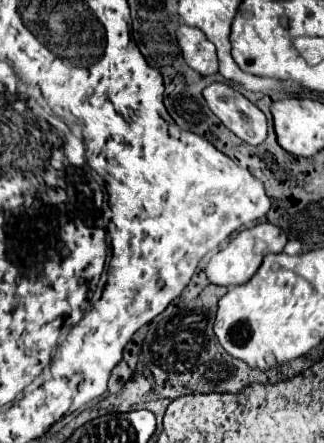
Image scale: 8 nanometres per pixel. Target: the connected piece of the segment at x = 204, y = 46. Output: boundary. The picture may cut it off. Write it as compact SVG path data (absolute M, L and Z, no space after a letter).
M181 25L177 29L177 41L183 51L183 57L191 69L201 75L215 75L219 69L215 45L195 27Z

